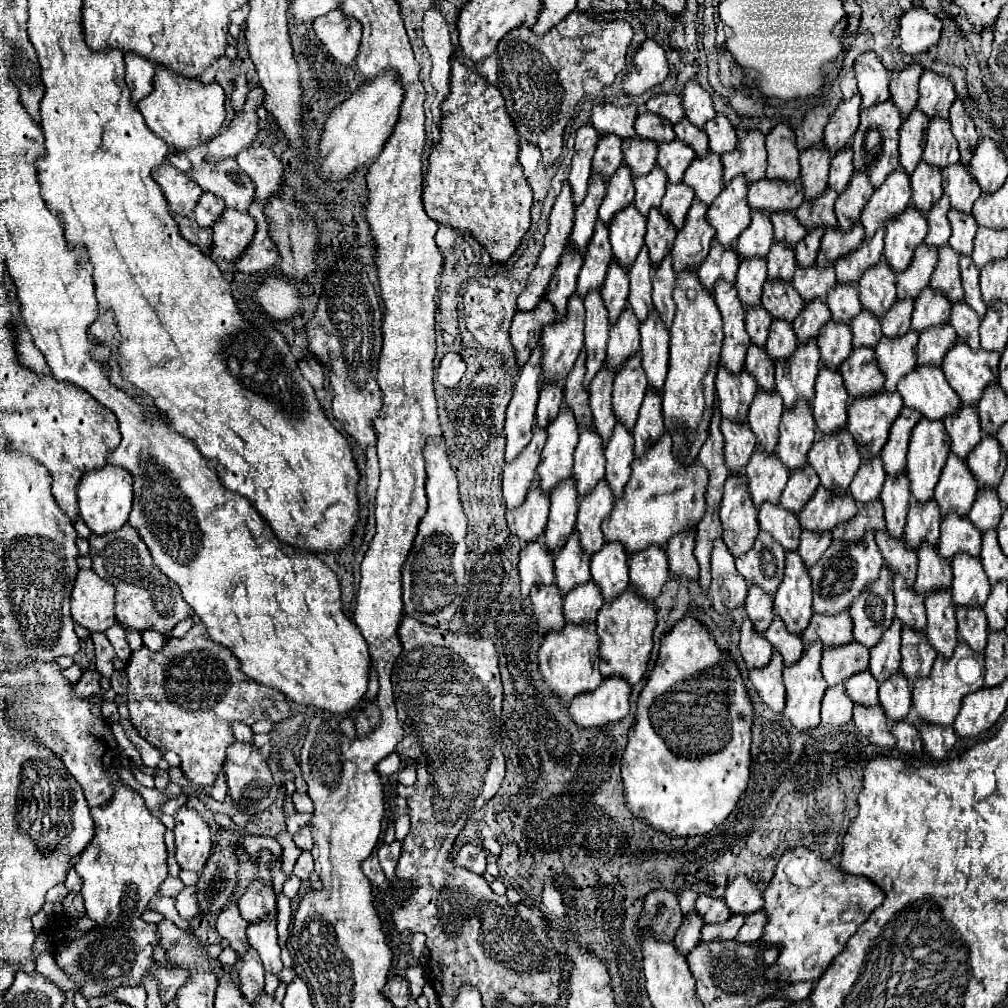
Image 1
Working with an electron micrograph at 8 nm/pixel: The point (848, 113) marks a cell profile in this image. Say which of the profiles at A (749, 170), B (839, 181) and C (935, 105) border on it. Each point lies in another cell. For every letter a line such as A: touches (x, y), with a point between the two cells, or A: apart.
A: apart
B: touches (841, 150)
C: apart

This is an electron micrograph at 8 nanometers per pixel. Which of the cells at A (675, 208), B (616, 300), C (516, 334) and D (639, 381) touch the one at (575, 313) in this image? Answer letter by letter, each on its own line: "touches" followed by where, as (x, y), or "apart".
A: apart
B: apart
C: touches (543, 328)
D: apart

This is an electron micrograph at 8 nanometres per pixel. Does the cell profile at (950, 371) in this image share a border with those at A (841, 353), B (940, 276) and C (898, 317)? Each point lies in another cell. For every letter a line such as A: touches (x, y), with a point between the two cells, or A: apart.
A: apart
B: apart
C: apart

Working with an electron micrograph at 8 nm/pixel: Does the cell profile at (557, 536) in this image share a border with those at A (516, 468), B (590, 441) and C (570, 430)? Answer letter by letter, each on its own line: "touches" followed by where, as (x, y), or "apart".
A: apart
B: touches (574, 486)
C: touches (560, 482)

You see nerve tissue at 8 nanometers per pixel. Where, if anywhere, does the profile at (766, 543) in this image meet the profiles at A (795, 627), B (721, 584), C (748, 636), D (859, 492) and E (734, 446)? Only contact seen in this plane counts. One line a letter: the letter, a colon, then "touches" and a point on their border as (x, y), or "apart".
A: touches (783, 572)
B: touches (738, 572)
C: apart
D: apart
E: apart

